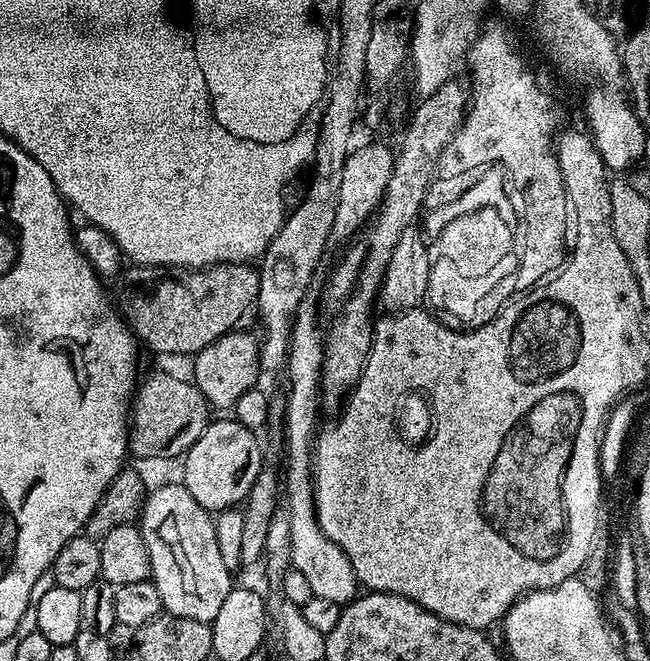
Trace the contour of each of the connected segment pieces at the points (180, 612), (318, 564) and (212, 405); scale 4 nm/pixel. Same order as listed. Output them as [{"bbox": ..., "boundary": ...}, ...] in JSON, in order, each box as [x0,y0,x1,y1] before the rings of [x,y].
[{"bbox":[138,483,234,624],"boundary":[[[183,483],[164,484],[145,495],[138,527],[146,542],[146,554],[150,554],[150,579],[162,598],[164,612],[169,616],[194,618],[198,622],[211,624],[214,618],[218,618],[218,609],[234,586],[233,573],[222,562],[222,554],[218,551],[218,534],[213,513],[198,506],[198,502],[190,498],[190,490],[186,490]]]},{"bbox":[282,298,358,606],"boundary":[[[311,298],[301,300],[296,315],[292,317],[292,335],[288,337],[288,396],[284,400],[284,418],[282,433],[284,432],[284,448],[288,451],[288,469],[283,469],[282,484],[288,487],[288,505],[286,511],[290,518],[290,554],[292,565],[310,581],[310,590],[318,598],[326,598],[341,606],[353,601],[358,595],[358,581],[354,574],[354,566],[350,566],[350,558],[318,526],[316,517],[316,493],[312,491],[312,465],[314,463],[314,437],[316,428],[316,404],[318,408],[318,391],[320,389],[320,366],[324,361],[324,350],[321,333],[316,333],[316,304]]]},{"bbox":[191,330,262,409],"boundary":[[[233,330],[222,338],[210,342],[202,351],[195,353],[192,364],[191,379],[196,389],[206,398],[209,409],[235,409],[238,398],[251,388],[257,387],[259,376],[262,376],[260,367],[260,340],[252,337],[248,332]]]}]

